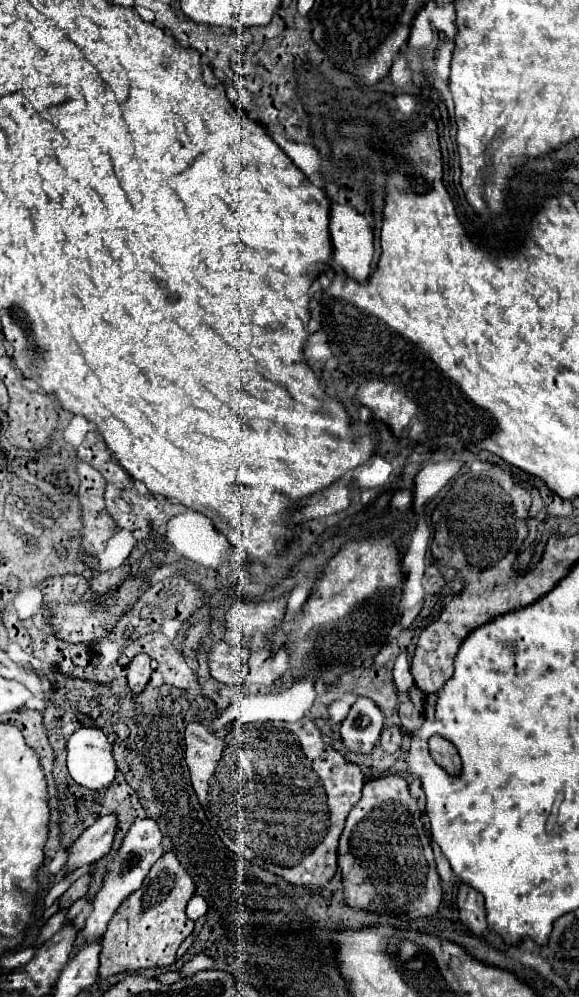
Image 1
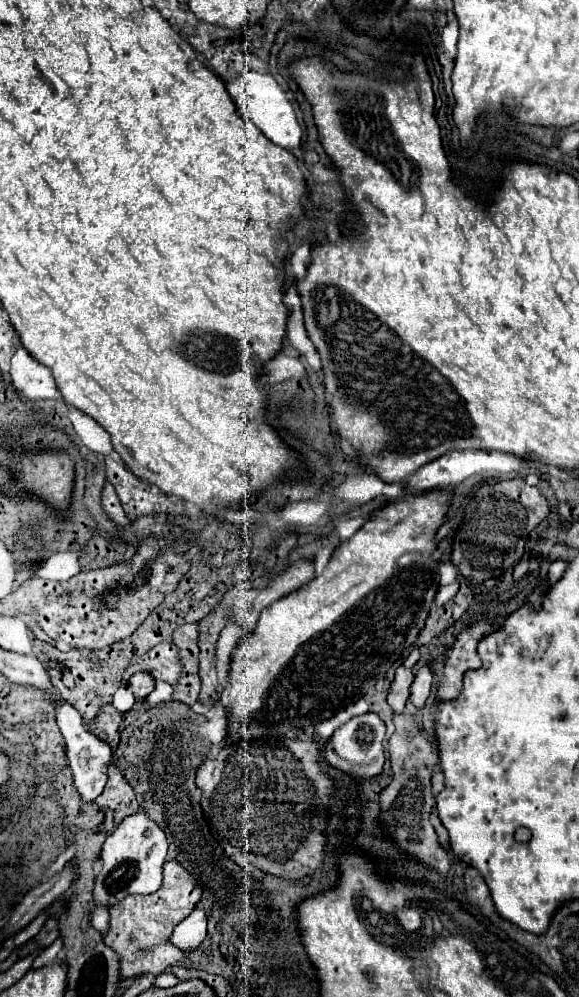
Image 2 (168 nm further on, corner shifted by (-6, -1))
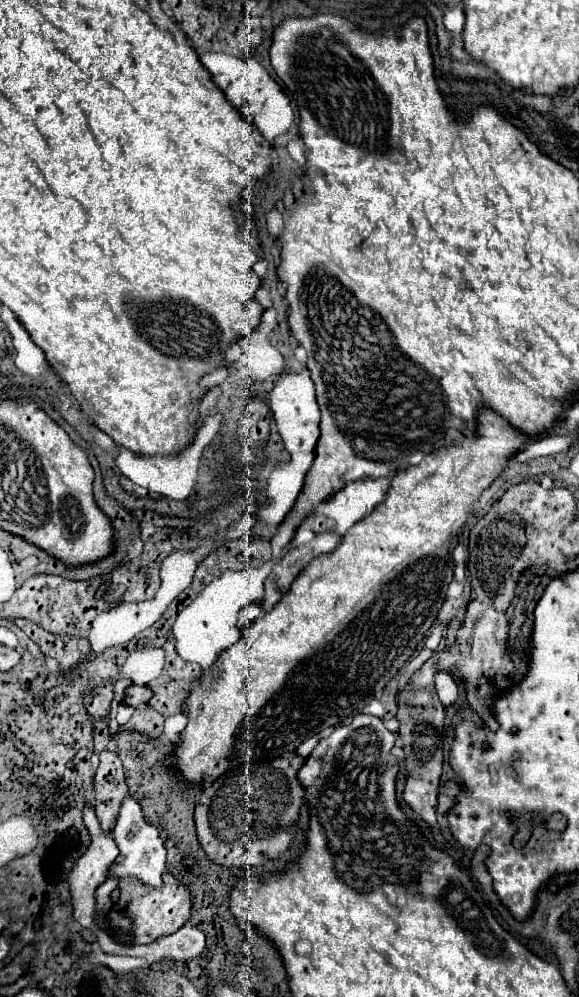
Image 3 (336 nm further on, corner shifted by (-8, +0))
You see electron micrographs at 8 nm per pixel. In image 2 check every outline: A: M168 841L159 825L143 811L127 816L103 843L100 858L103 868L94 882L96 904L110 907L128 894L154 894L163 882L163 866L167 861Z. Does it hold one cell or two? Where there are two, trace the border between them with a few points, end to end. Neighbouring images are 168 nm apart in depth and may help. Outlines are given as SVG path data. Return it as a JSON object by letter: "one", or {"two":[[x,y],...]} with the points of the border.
{"A":"one"}

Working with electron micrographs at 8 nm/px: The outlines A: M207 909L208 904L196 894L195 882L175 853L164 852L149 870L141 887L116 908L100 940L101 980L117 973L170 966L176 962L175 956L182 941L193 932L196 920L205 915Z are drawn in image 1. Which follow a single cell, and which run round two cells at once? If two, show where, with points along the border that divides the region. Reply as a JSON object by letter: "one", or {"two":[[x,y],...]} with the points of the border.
{"A":{"two":[[195,894],[185,905],[185,914],[194,923]]}}

